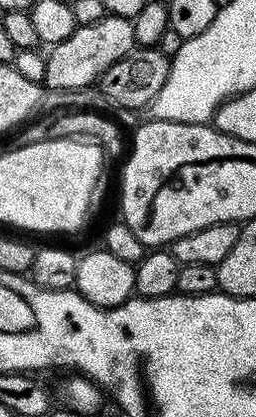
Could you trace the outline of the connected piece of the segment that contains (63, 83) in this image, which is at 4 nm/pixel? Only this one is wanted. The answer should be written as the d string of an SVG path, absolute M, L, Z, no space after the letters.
M102 17L97 23L76 27L73 35L61 43L50 46L46 54L47 76L45 85L51 89L83 89L86 85L94 86L113 63L128 57L136 48L133 35L133 20L130 17Z

